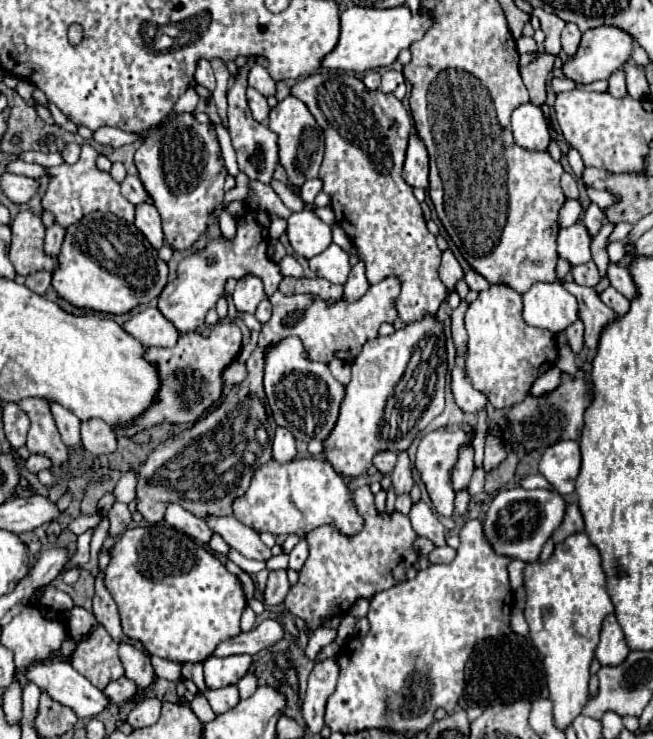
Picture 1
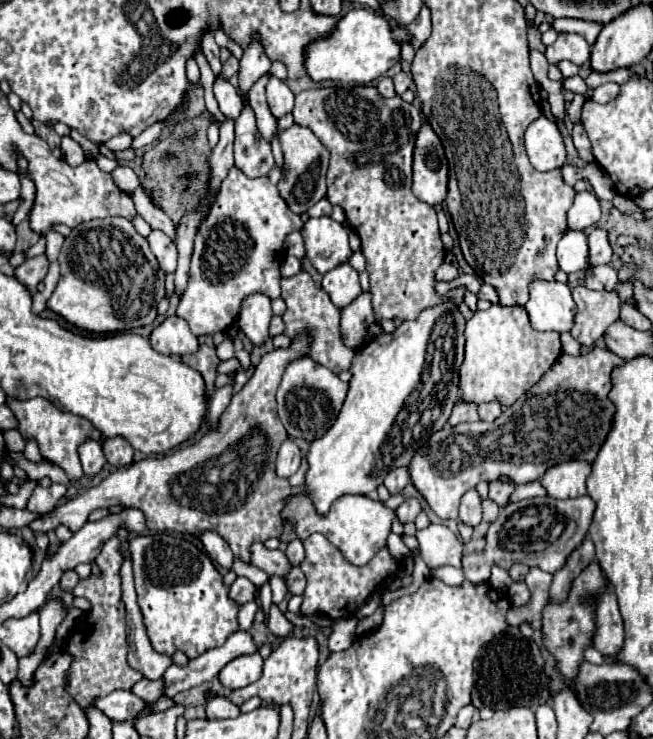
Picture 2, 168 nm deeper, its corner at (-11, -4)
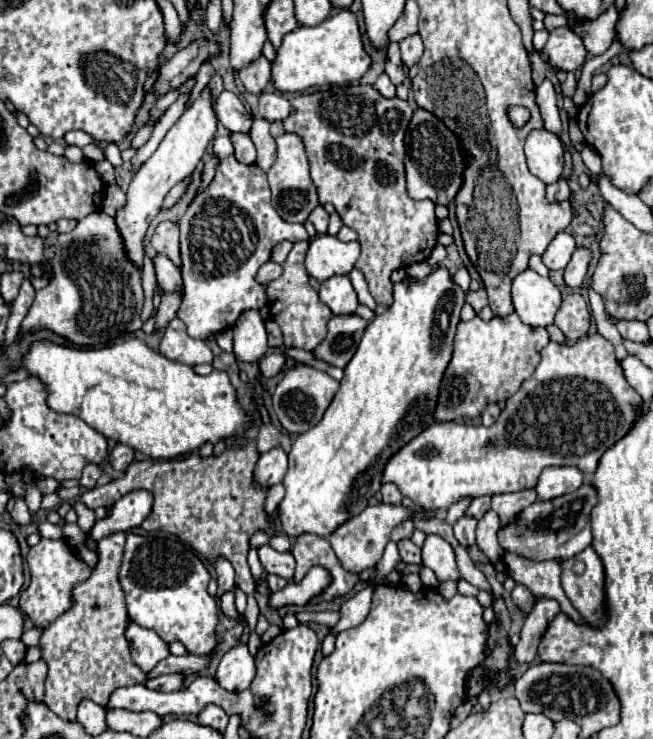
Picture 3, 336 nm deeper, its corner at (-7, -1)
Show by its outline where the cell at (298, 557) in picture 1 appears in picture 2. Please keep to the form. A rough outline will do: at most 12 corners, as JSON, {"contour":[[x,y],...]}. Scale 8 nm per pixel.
{"contour":[[299,568],[285,576],[287,590],[301,594],[305,586],[303,572]]}

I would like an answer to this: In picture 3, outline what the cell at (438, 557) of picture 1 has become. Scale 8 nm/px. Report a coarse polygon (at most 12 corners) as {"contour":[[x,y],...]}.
{"contour":[[577,491],[535,501],[497,533],[505,553],[567,561],[591,545],[597,503]]}

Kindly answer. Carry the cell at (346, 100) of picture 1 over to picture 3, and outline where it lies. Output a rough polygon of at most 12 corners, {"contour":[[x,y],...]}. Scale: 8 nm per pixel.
{"contour":[[371,85],[293,97],[319,203],[359,233],[377,305],[429,259],[405,189],[413,109]]}

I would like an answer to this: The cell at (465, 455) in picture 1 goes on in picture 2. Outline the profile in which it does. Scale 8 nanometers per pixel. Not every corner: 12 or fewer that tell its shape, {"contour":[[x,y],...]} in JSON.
{"contour":[[475,490],[461,498],[459,520],[481,524],[481,500]]}

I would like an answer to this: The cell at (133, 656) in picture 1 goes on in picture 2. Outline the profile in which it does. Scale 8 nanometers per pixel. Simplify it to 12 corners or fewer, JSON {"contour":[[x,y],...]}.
{"contour":[[119,530],[127,608],[129,666],[159,680],[171,658],[149,642],[129,558],[129,532]]}

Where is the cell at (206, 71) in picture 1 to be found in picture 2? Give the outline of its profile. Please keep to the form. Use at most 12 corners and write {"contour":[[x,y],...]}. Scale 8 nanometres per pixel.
{"contour":[[215,80],[221,114],[237,120],[243,100],[227,80]]}

